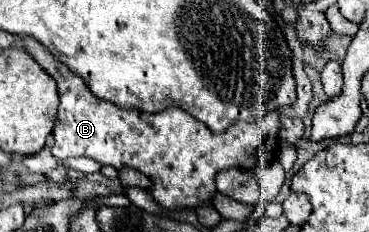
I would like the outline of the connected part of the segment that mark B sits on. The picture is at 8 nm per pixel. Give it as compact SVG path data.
M23 36L25 52L57 82L59 108L57 124L53 130L55 146L51 148L57 160L69 156L87 156L99 164L111 164L113 168L133 168L145 174L151 182L147 192L165 210L185 210L209 202L217 192L215 174L223 168L267 166L279 152L279 116L281 112L267 114L261 122L235 122L223 134L213 134L205 124L195 120L181 108L165 108L159 114L147 114L135 110L123 110L117 104L97 98L85 80L73 74L65 64L55 60L43 44L31 36Z

